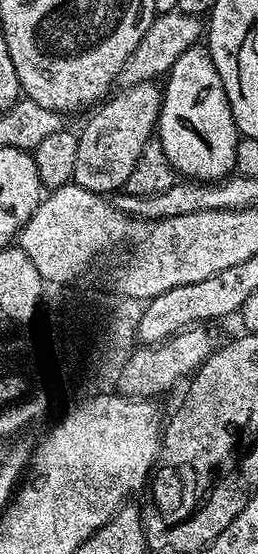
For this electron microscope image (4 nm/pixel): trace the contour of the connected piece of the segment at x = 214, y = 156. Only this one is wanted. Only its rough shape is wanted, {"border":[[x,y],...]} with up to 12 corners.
{"border":[[205,45],[165,75],[156,136],[183,179],[235,169],[238,125]]}

